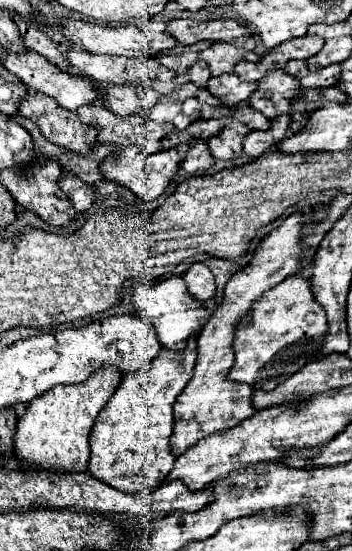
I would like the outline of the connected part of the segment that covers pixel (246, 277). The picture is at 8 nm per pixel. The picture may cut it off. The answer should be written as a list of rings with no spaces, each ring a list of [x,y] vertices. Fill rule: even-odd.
[[[296,211],[288,215],[280,227],[262,237],[256,251],[252,253],[250,263],[244,269],[236,271],[226,283],[220,303],[216,305],[210,319],[202,327],[202,333],[198,335],[198,359],[194,375],[174,403],[174,421],[176,421],[172,433],[174,455],[184,453],[202,437],[230,429],[256,413],[250,401],[252,387],[246,383],[234,383],[228,377],[230,367],[234,363],[232,343],[238,323],[242,321],[242,317],[248,315],[252,303],[256,303],[258,297],[276,287],[288,275],[298,273],[298,267],[302,267],[302,229],[304,229],[304,213]]]

